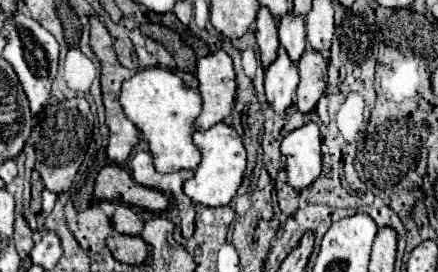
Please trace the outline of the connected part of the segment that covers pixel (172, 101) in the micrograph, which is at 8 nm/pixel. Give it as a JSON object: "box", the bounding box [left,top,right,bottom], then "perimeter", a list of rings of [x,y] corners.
{"box":[119,67,201,173],"perimeter":[[[153,67],[137,71],[129,81],[121,85],[119,103],[127,119],[141,131],[149,143],[153,165],[159,173],[173,173],[181,169],[195,171],[201,153],[193,145],[193,121],[201,113],[201,95],[189,87],[171,71]]]}

